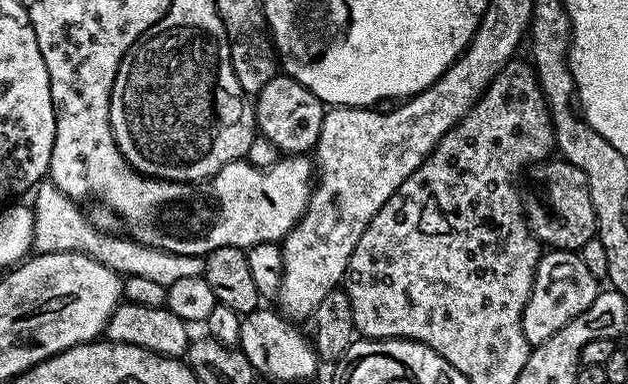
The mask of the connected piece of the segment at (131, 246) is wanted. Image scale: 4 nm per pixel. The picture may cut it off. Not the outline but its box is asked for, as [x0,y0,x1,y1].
[32,179,206,287]

